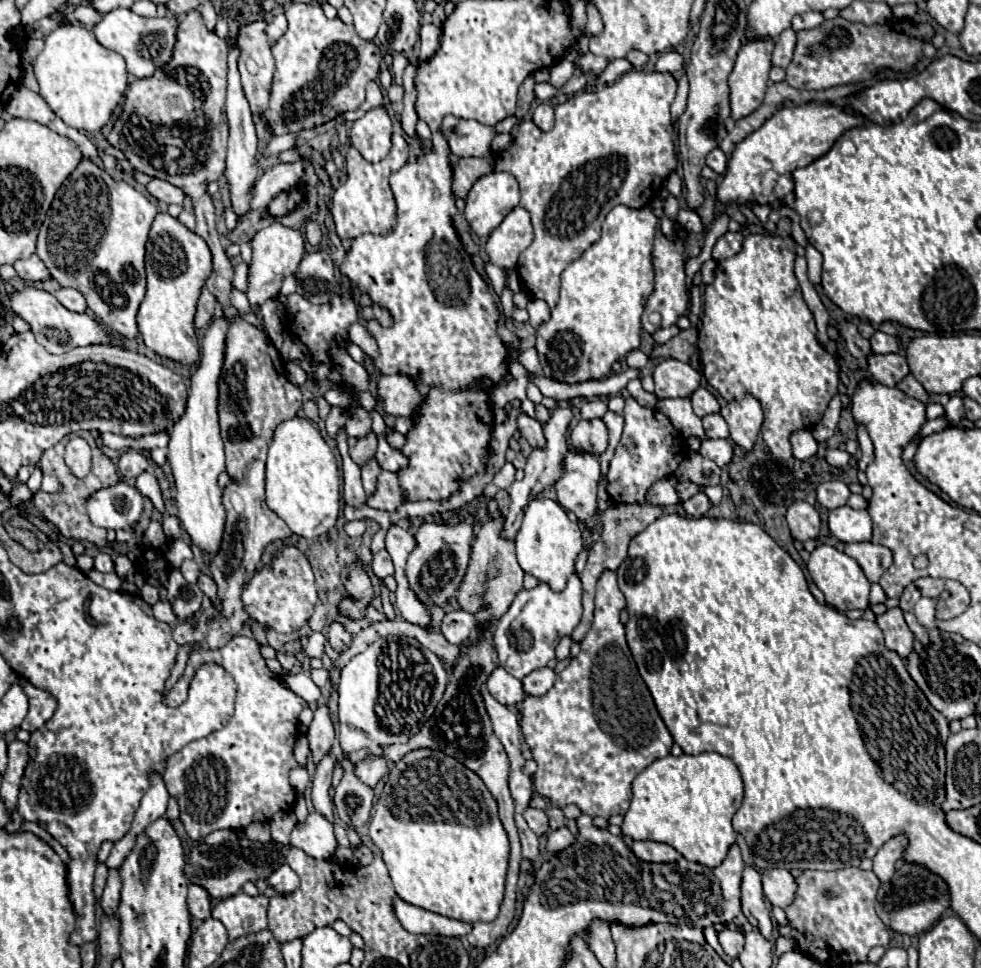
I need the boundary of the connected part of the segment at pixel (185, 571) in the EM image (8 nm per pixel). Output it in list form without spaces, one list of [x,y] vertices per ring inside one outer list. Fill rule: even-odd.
[[[185,560],[179,570],[181,570],[181,574],[185,576],[185,580],[187,580],[189,584],[195,584],[197,578],[199,578],[199,572],[201,572],[201,568],[197,566],[197,562],[193,562],[193,560]]]

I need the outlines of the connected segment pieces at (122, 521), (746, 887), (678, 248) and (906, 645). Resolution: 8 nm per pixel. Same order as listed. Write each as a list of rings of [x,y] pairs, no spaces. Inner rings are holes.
[[[125,482],[95,492],[87,500],[87,512],[95,526],[127,530],[135,528],[143,512],[143,496]]]
[[[745,866],[743,870],[743,880],[741,880],[741,908],[745,918],[767,938],[771,940],[773,932],[773,922],[771,922],[771,912],[767,908],[765,896],[761,892],[761,874]]]
[[[657,234],[655,238],[655,250],[653,250],[653,266],[655,266],[655,290],[653,294],[647,298],[647,306],[641,317],[643,330],[649,334],[655,332],[653,326],[648,320],[648,315],[651,312],[659,312],[661,316],[661,326],[673,326],[677,324],[677,318],[687,314],[689,310],[689,292],[685,288],[685,262],[687,262],[687,254],[683,250],[681,238],[677,236],[675,242],[669,242],[663,234]]]
[[[891,608],[883,616],[877,616],[877,624],[885,634],[885,646],[889,650],[897,652],[903,660],[907,660],[907,656],[913,650],[915,638],[913,638],[913,632],[909,630],[909,626],[905,624],[901,608]]]

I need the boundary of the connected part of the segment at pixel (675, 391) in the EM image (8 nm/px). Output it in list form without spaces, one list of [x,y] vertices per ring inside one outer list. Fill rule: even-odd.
[[[667,358],[655,366],[653,380],[657,398],[687,398],[699,388],[701,374],[687,362]]]

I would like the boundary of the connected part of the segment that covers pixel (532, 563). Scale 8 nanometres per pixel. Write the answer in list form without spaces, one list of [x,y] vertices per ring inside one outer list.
[[[535,498],[525,510],[523,524],[515,536],[517,542],[517,560],[519,566],[533,574],[537,580],[547,582],[555,592],[561,592],[573,574],[575,558],[583,550],[581,530],[575,522],[571,522],[559,502],[551,498]]]

